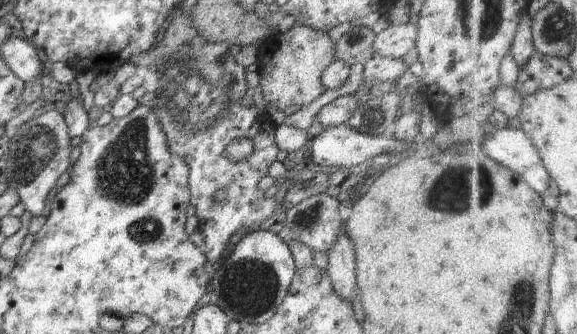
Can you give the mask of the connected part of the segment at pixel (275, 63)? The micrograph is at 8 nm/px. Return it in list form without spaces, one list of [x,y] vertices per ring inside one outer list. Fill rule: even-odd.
[[[300,24],[300,28],[290,30],[286,34],[274,34],[268,40],[263,40],[260,50],[257,50],[260,68],[262,68],[262,94],[267,103],[273,104],[278,110],[284,110],[292,104],[304,106],[314,102],[324,94],[321,78],[325,68],[335,60],[334,43],[328,33],[306,28]],[[296,34],[296,36],[294,36]]]

